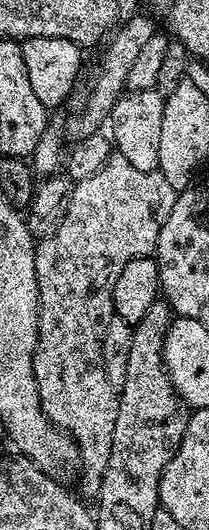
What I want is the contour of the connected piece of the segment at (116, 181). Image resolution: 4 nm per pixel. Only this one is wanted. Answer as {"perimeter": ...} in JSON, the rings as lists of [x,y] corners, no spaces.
{"perimeter":[[[112,154],[108,161],[95,174],[85,177],[83,180],[74,181],[67,200],[67,208],[64,210],[56,230],[51,236],[44,236],[38,241],[35,249],[35,269],[37,270],[37,290],[39,291],[39,341],[33,354],[33,370],[35,381],[39,391],[39,401],[44,412],[58,427],[66,430],[75,438],[75,445],[79,447],[79,463],[81,465],[81,477],[83,476],[83,488],[91,494],[98,493],[105,466],[109,466],[109,450],[113,450],[113,422],[117,422],[117,410],[119,409],[119,392],[109,382],[103,365],[103,339],[105,338],[105,326],[109,326],[112,316],[115,315],[113,306],[113,286],[117,282],[117,274],[125,270],[125,266],[133,258],[151,256],[157,246],[157,238],[161,234],[161,226],[165,226],[165,218],[169,218],[169,210],[173,210],[177,190],[169,186],[169,178],[158,170],[146,172],[137,170],[137,166],[131,165],[127,159],[118,154]]]}

